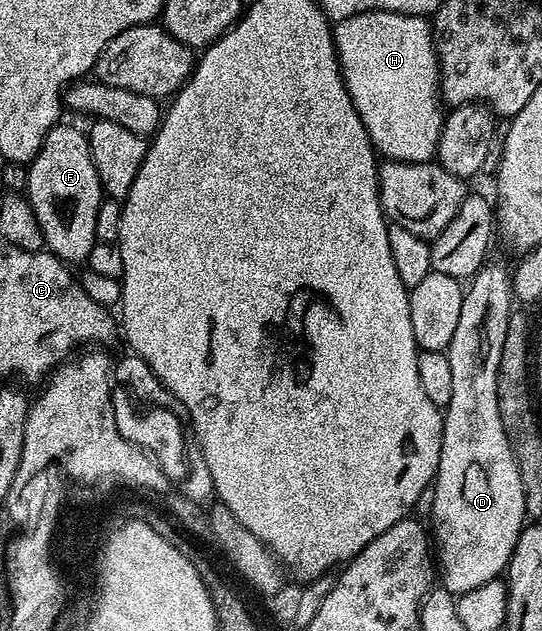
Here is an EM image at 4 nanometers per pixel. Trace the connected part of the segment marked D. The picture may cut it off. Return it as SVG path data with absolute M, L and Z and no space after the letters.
M486 264L467 283L458 328L454 328L454 340L450 340L446 351L454 379L454 396L450 396L450 404L443 411L444 435L433 485L430 530L438 551L439 585L454 596L497 581L507 571L514 544L518 544L518 536L526 525L520 469L498 412L498 364L502 360L502 344L506 344L506 328L514 313L512 275L509 267L492 265Z

